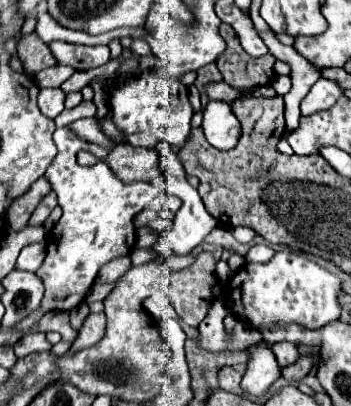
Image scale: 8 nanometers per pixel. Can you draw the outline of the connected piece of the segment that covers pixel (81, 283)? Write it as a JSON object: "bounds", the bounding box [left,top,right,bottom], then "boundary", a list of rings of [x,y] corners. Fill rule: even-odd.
{"bounds":[16,127,160,331],"boundary":[[[68,127],[56,129],[54,141],[58,145],[58,155],[46,169],[44,177],[50,183],[52,191],[56,191],[58,205],[62,207],[64,213],[50,231],[46,259],[42,267],[36,271],[36,275],[40,275],[46,287],[44,301],[38,311],[34,311],[20,325],[16,325],[16,331],[36,325],[36,321],[48,311],[70,311],[78,307],[84,301],[88,289],[92,287],[100,265],[106,265],[114,257],[130,253],[136,241],[136,229],[132,219],[160,193],[158,187],[146,181],[134,181],[134,183],[120,181],[106,163],[110,149],[80,139]],[[82,149],[100,157],[100,163],[96,163],[94,167],[78,165],[76,153]]]}

